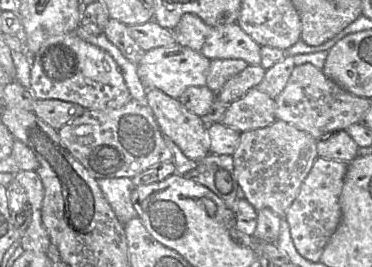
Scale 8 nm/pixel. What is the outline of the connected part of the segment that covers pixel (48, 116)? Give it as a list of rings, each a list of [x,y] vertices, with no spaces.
[[[36,99],[33,113],[55,130],[59,130],[71,120],[81,116],[85,110],[79,104],[59,99]]]

